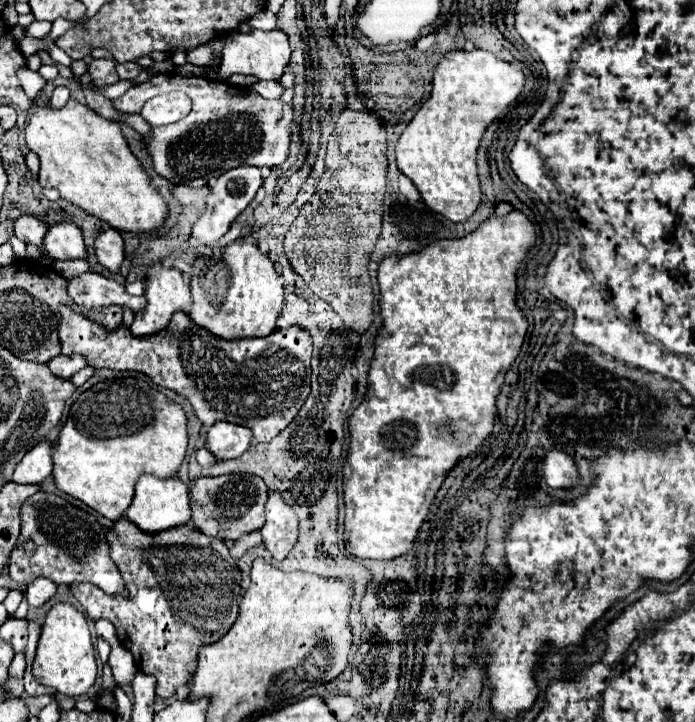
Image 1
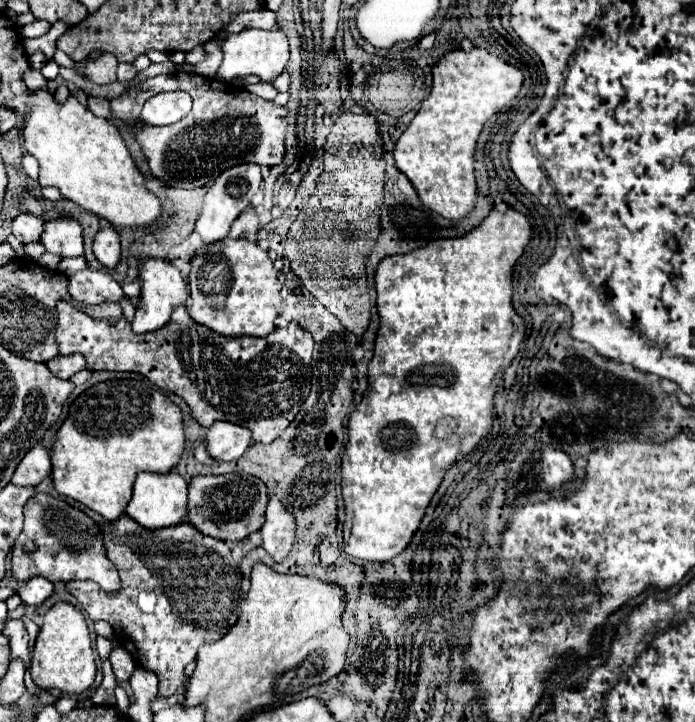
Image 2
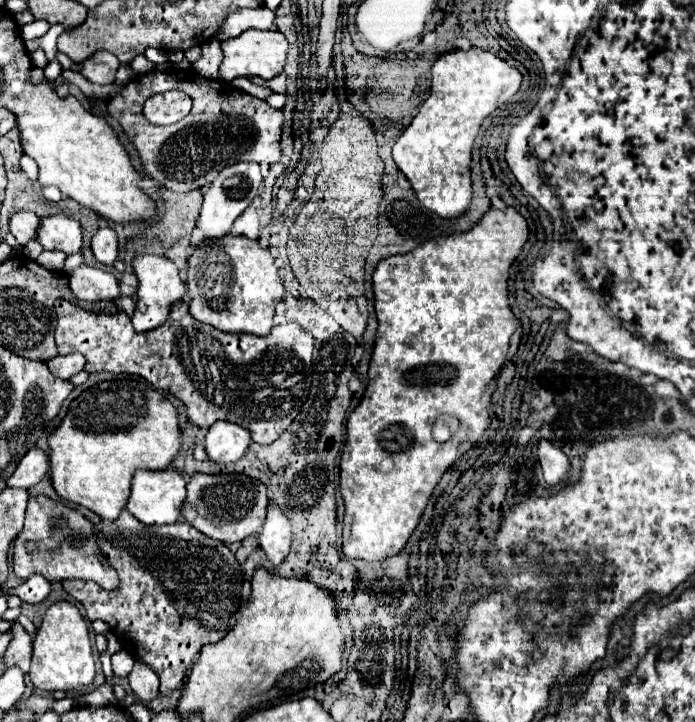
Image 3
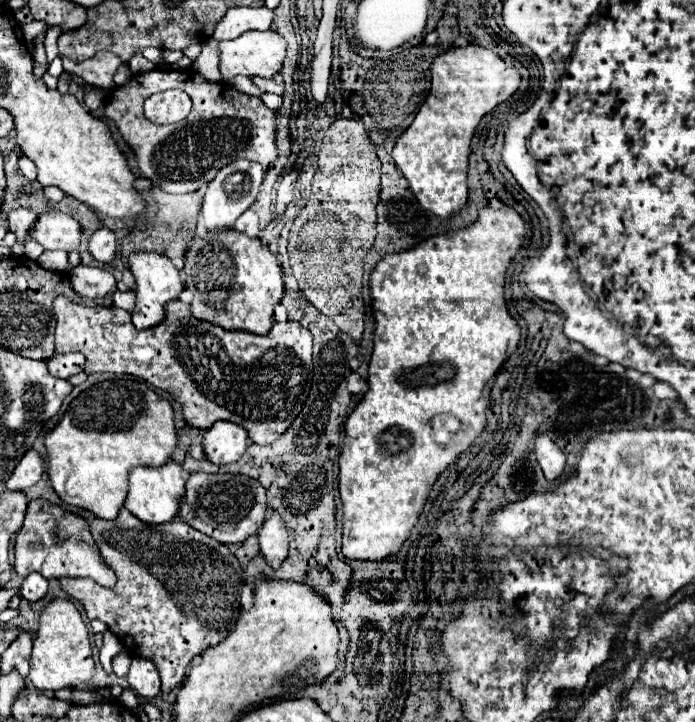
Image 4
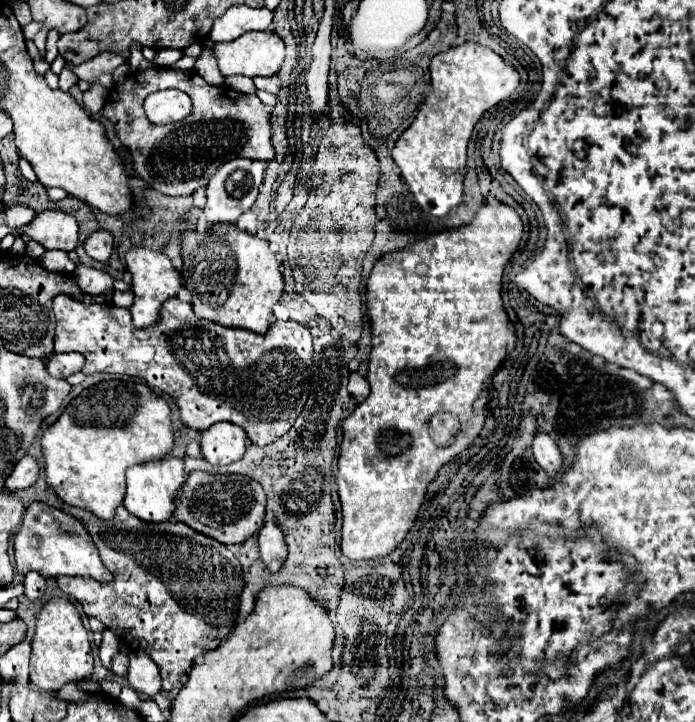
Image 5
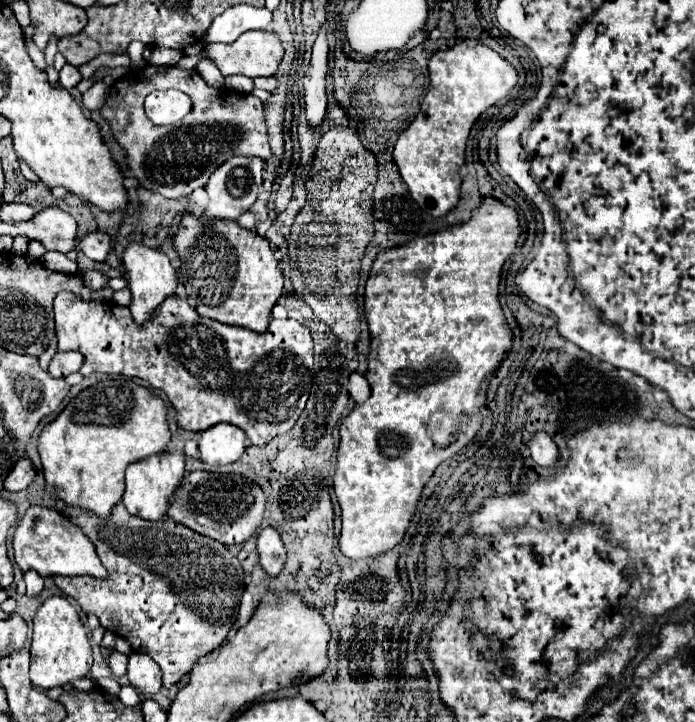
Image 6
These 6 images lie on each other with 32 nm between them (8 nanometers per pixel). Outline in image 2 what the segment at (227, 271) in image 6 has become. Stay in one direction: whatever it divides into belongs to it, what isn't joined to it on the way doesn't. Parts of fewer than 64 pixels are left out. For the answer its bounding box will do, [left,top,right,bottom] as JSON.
[188,238,282,336]

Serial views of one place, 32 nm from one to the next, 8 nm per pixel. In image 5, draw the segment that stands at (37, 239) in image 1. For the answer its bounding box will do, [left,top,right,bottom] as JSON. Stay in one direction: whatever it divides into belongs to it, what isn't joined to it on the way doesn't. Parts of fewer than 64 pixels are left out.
[6,206,36,228]

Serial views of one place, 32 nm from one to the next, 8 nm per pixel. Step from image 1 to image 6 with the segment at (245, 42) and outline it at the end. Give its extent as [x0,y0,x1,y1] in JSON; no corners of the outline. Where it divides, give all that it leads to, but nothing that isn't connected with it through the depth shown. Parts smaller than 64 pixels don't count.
[206,32,284,78]

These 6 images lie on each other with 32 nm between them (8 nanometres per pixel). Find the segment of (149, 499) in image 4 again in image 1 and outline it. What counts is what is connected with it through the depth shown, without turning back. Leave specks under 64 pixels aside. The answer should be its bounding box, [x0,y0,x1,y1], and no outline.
[126,474,192,534]

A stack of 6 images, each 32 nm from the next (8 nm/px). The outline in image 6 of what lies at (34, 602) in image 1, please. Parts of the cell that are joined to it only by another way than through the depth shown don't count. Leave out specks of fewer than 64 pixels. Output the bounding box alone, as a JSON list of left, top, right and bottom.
[24,570,44,598]

